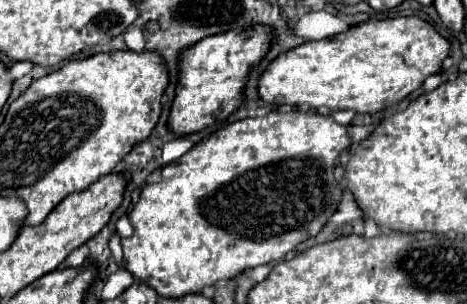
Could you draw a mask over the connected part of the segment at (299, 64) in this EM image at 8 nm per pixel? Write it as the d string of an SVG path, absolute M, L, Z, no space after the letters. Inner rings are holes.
M417 16L369 20L353 26L349 32L305 42L281 54L261 76L259 94L271 104L373 114L399 104L405 96L419 90L427 76L441 74L449 48L449 40Z

